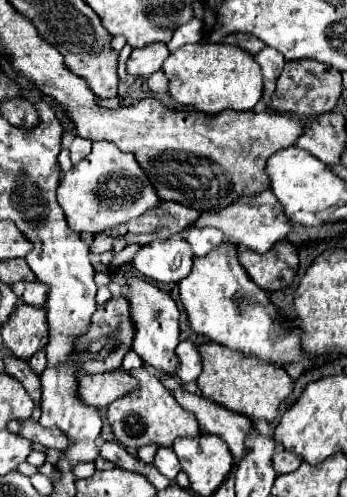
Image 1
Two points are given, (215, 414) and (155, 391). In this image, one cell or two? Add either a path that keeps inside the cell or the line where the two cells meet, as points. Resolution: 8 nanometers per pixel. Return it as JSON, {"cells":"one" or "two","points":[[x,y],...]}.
{"cells":"two","points":[[158,374],[162,385],[169,389],[178,405],[196,416],[201,432]]}

